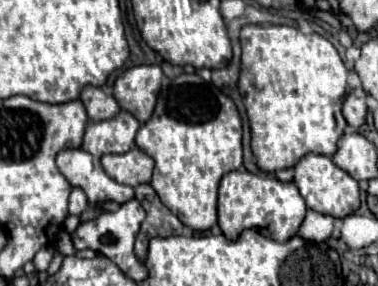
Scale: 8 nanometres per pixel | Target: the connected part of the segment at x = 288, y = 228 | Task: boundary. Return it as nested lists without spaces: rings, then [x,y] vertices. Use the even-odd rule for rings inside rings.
[[[231,171],[221,179],[219,185],[219,227],[227,239],[237,239],[243,229],[259,229],[267,237],[275,241],[291,239],[303,217],[305,217],[305,201],[299,195],[295,183],[283,183],[271,177],[259,177],[249,171]]]

